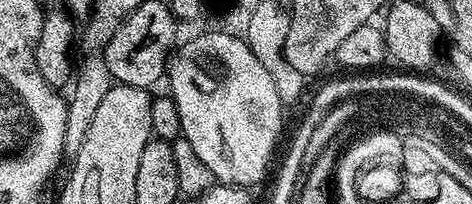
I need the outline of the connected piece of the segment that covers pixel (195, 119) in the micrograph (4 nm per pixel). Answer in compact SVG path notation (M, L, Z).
M208 29L201 35L193 35L188 44L179 44L171 52L166 71L167 90L181 119L180 134L190 141L202 165L210 169L213 180L229 187L255 188L255 183L262 182L268 171L272 150L284 127L286 111L285 104L278 97L278 89L274 89L274 81L270 81L270 73L262 69L262 61L254 57L243 38L227 36L219 29Z

